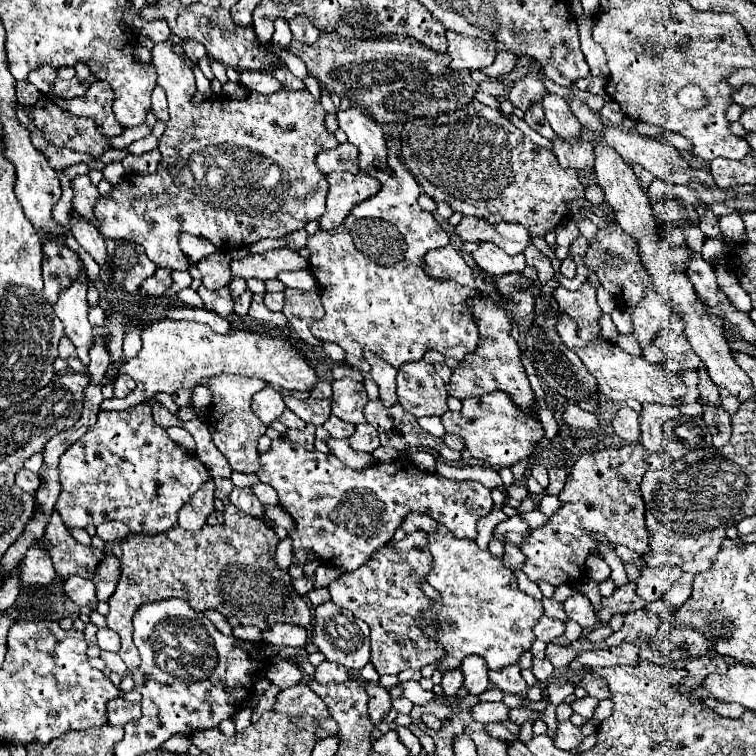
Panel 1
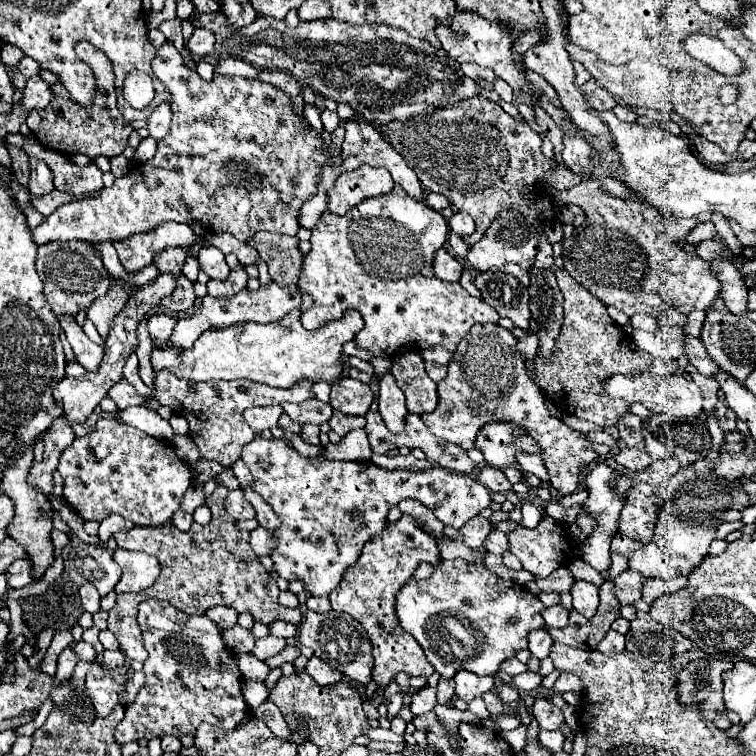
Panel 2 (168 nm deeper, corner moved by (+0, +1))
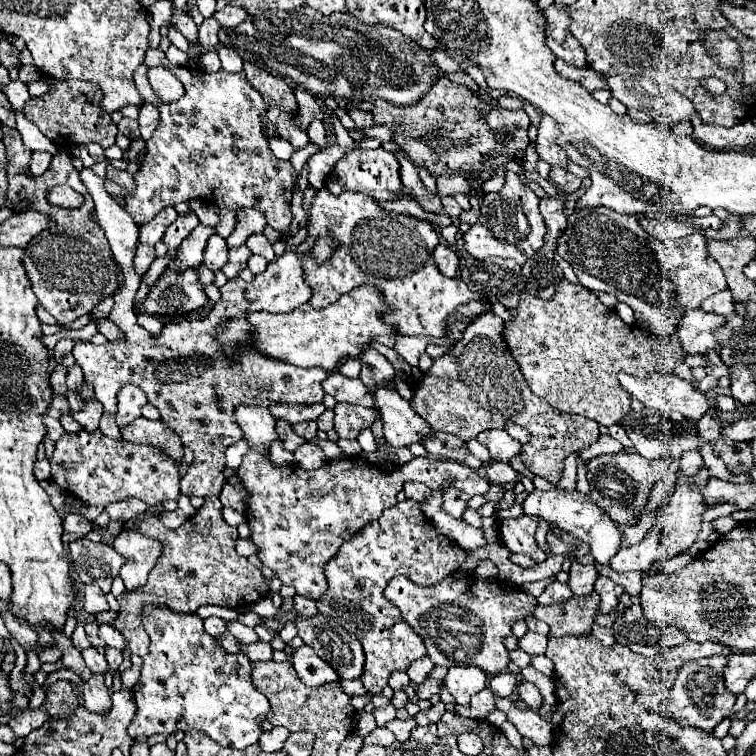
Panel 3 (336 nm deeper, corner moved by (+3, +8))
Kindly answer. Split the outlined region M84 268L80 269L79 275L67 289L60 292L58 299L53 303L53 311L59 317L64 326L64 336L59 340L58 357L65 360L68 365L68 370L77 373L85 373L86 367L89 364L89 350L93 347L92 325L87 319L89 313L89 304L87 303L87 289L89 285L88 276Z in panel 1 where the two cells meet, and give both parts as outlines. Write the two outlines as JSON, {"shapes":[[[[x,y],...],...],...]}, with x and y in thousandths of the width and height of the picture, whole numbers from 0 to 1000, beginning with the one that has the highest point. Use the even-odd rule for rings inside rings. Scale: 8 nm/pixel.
{"shapes":[[[[111,354],[89,382],[79,386],[70,401],[70,411],[85,431],[85,444],[99,455],[101,468],[112,485],[118,481],[118,463],[123,459],[122,430],[115,422],[118,402],[115,401],[116,365]]],[[[83,444],[78,451],[78,456],[75,458],[77,472],[89,479],[90,489],[102,493],[112,493],[114,485],[108,481],[101,468],[102,460],[99,455],[97,455],[89,444]]]]}

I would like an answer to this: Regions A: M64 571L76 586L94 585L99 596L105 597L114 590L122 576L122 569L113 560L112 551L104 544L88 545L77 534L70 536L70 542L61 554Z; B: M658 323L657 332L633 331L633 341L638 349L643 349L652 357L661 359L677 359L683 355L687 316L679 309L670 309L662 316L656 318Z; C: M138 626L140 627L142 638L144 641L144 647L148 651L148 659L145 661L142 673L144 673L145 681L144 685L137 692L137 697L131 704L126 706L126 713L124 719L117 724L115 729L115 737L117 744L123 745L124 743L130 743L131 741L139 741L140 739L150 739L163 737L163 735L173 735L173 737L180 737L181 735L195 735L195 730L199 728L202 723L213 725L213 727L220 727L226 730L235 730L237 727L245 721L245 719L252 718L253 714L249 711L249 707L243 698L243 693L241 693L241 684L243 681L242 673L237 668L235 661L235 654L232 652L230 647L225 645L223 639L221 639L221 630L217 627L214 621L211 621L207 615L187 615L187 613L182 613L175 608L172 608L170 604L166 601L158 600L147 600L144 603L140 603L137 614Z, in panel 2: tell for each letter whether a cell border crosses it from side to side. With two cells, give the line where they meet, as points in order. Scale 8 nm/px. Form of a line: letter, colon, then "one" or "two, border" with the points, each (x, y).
A: one
B: one
C: one

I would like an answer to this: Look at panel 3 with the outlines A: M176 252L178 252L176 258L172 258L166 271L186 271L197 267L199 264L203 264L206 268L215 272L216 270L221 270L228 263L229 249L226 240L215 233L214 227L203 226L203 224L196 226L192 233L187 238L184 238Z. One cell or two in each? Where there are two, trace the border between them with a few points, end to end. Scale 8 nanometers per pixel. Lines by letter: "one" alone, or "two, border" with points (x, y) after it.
A: two, border (214, 233), (206, 240), (203, 248), (203, 263)

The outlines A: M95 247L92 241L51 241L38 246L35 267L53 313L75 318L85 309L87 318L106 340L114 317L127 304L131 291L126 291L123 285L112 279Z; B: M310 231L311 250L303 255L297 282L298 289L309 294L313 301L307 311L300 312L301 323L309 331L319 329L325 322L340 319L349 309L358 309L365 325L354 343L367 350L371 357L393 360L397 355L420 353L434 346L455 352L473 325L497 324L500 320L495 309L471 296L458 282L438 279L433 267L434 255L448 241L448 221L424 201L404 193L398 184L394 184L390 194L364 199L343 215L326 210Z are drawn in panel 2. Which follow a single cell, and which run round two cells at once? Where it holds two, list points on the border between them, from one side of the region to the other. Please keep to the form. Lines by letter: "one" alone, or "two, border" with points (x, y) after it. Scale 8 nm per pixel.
A: two, border (112, 279), (106, 293), (99, 296), (86, 310)
B: one

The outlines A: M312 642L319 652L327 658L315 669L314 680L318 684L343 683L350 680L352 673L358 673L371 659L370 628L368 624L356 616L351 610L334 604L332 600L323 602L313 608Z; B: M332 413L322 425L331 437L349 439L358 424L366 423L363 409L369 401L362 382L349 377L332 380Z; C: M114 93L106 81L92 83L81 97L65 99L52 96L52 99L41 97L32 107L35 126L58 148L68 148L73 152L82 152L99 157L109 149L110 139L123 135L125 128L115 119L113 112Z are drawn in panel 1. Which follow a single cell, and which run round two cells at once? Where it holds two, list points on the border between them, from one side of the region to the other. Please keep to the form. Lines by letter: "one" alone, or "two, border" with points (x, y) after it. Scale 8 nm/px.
A: two, border (326, 660), (344, 665), (351, 673)
B: two, border (331, 413), (343, 420), (355, 425)
C: two, border (51, 99), (64, 111), (74, 115), (89, 117), (94, 122), (95, 128), (109, 139)

